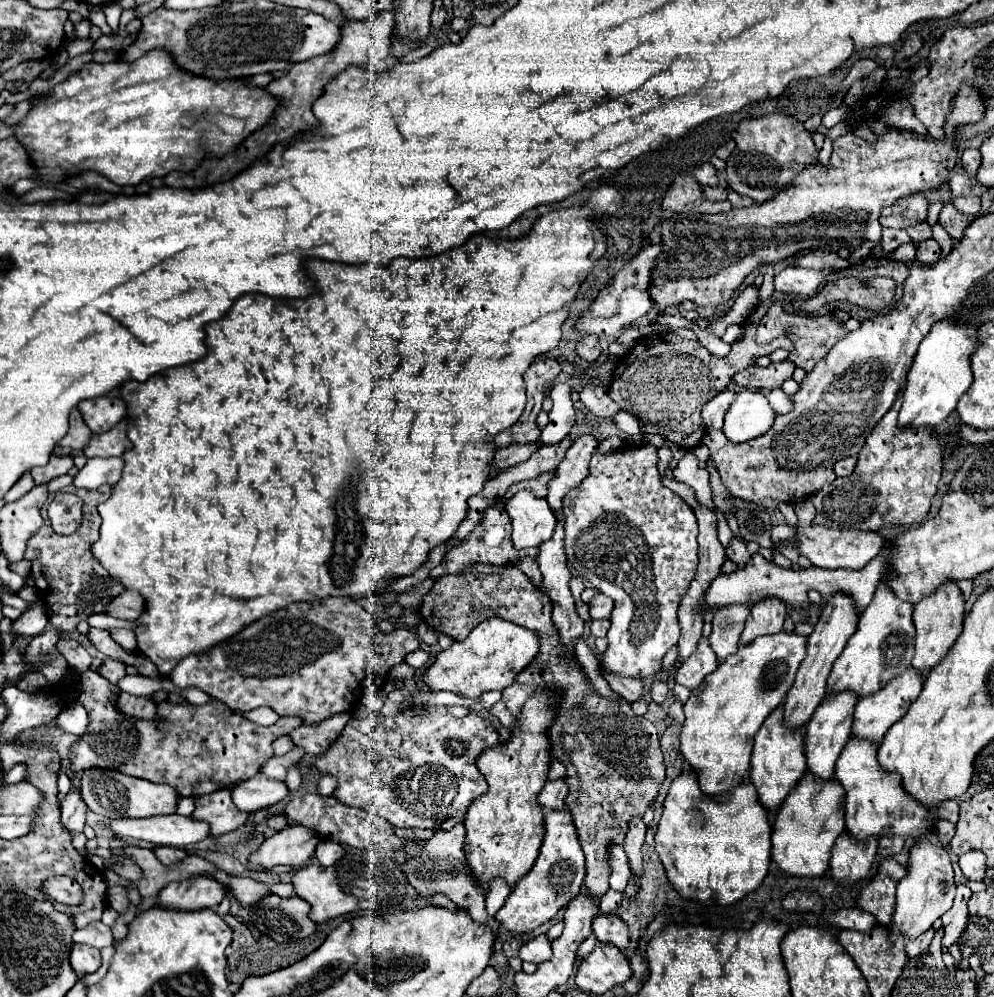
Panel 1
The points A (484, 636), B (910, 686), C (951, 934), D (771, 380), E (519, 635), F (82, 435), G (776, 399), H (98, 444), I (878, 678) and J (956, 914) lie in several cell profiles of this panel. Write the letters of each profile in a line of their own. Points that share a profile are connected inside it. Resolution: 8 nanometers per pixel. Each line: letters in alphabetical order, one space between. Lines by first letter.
A E
B
C J
D
F
G
H
I

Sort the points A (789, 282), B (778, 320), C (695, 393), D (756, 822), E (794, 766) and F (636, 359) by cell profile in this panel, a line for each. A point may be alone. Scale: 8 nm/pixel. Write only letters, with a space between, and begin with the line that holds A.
A
B
C F
D
E

